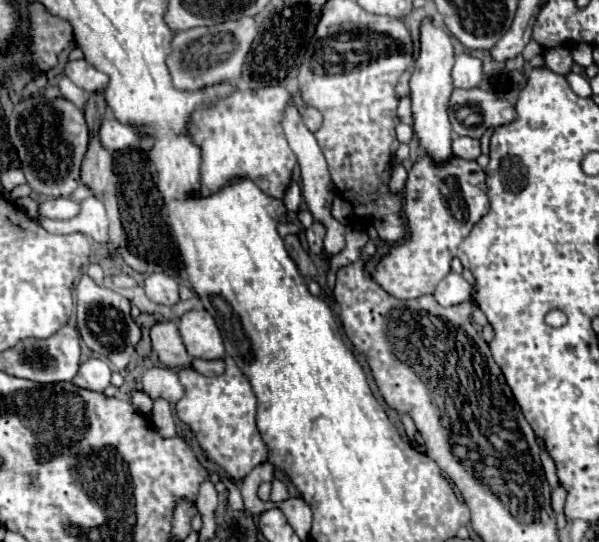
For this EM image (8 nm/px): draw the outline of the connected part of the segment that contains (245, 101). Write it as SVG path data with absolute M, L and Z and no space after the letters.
M282 86L238 90L218 104L198 110L190 134L202 148L202 194L212 194L234 176L254 180L268 196L282 198L292 182L296 156L292 154L282 120L292 96Z

